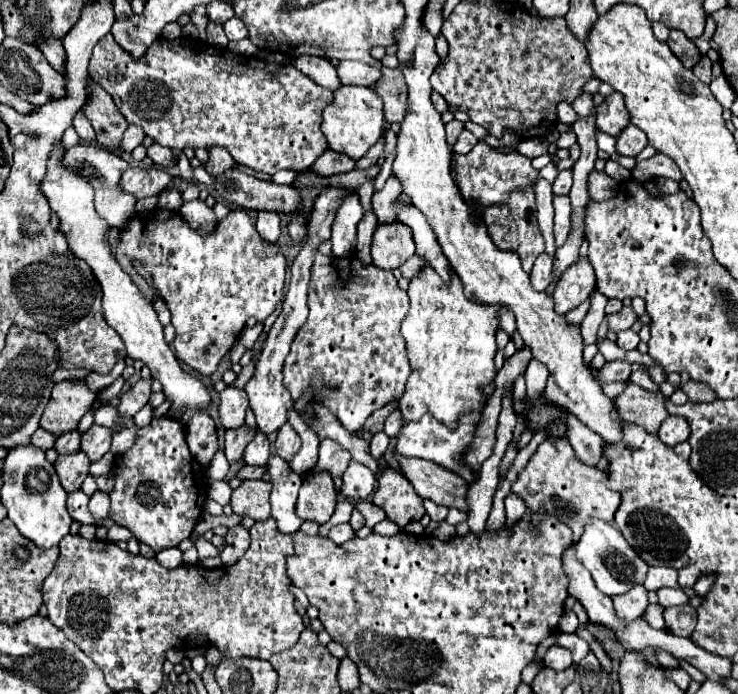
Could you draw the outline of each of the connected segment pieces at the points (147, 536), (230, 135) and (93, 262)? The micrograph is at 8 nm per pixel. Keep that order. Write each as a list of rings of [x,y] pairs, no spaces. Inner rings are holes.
[[[155,417],[147,427],[141,427],[133,447],[115,459],[113,475],[115,489],[109,495],[109,517],[117,525],[127,527],[137,537],[137,541],[147,543],[157,553],[169,547],[177,547],[183,539],[189,539],[207,501],[207,475],[205,467],[201,467],[193,455],[189,455],[189,447],[185,447],[185,431],[179,421],[169,417]]]
[[[107,33],[105,37],[99,39],[99,43],[93,49],[93,55],[91,55],[91,61],[89,61],[89,79],[95,81],[97,85],[101,85],[111,95],[113,103],[117,105],[121,115],[127,119],[127,123],[139,125],[145,131],[145,135],[149,135],[155,143],[159,143],[163,147],[169,147],[175,153],[175,157],[185,149],[185,145],[189,145],[189,147],[219,145],[219,147],[225,147],[231,153],[235,163],[247,165],[247,167],[251,167],[255,171],[261,171],[261,173],[267,173],[267,175],[273,175],[273,173],[277,173],[281,169],[291,169],[291,171],[301,173],[301,171],[309,169],[309,165],[315,163],[315,159],[327,149],[325,135],[321,133],[321,113],[333,101],[333,91],[317,85],[307,75],[303,75],[299,69],[295,69],[293,65],[273,65],[273,63],[267,63],[267,61],[263,61],[259,57],[235,55],[229,49],[219,49],[219,47],[213,47],[213,45],[209,45],[205,41],[185,39],[185,37],[179,37],[179,39],[173,39],[173,41],[167,41],[167,39],[161,37],[161,39],[157,39],[157,43],[153,43],[153,47],[149,47],[145,59],[133,61],[133,59],[129,59],[129,55],[125,55],[125,51],[121,51],[121,45],[113,39],[113,35]]]
[[[57,141],[55,149],[49,155],[47,173],[45,173],[43,181],[39,183],[39,191],[47,197],[51,211],[59,217],[59,231],[67,237],[69,249],[73,251],[75,257],[83,259],[91,267],[95,279],[99,281],[101,291],[103,291],[105,321],[123,339],[127,355],[131,359],[143,361],[151,369],[153,379],[157,379],[163,385],[163,393],[173,401],[171,409],[181,409],[181,407],[205,409],[211,401],[209,391],[205,389],[205,385],[199,379],[185,373],[181,369],[179,361],[175,359],[175,355],[171,353],[169,345],[163,339],[163,325],[157,319],[153,301],[149,301],[139,291],[139,287],[135,285],[131,275],[121,269],[121,265],[117,263],[117,259],[111,251],[111,243],[109,243],[111,225],[105,219],[101,219],[93,207],[93,187],[91,187],[89,179],[81,177],[79,173],[71,173],[71,169],[63,167],[63,163],[61,163],[63,157],[65,157],[65,147],[61,141]]]

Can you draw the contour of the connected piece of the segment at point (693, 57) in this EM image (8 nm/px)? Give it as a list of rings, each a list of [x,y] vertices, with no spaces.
[[[671,31],[669,33],[669,39],[667,39],[667,45],[671,47],[673,55],[687,67],[687,69],[693,69],[693,65],[697,63],[697,59],[701,57],[699,49],[695,47],[695,43],[691,39],[687,39],[685,35],[681,35],[681,31]]]

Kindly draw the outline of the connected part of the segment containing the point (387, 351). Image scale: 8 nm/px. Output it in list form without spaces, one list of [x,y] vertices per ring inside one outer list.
[[[317,253],[309,281],[309,319],[297,333],[283,369],[283,383],[291,391],[293,401],[297,401],[305,389],[315,389],[317,399],[321,399],[349,431],[359,431],[373,411],[399,403],[411,373],[405,343],[399,333],[407,311],[409,297],[397,287],[397,279],[391,271],[377,269],[375,265],[363,265],[355,255],[337,259],[333,255]]]

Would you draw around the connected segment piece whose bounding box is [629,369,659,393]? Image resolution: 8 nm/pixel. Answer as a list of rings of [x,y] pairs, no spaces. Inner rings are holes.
[[[637,369],[637,371],[633,371],[631,373],[631,377],[629,377],[633,383],[637,383],[637,385],[641,385],[641,387],[645,387],[645,389],[649,389],[649,391],[659,391],[659,387],[651,381],[651,377],[647,375],[647,371],[645,369]]]

